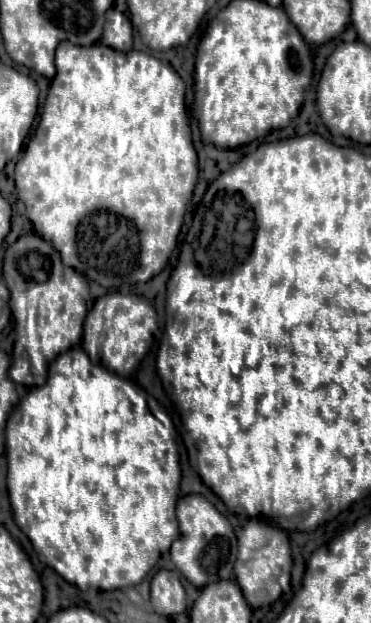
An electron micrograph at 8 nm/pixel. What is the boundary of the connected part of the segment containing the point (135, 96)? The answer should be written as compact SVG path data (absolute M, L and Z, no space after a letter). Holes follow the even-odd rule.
M62 42L56 50L56 76L50 84L40 124L34 132L34 138L28 142L24 156L16 164L16 194L26 204L26 216L32 220L34 228L42 238L46 238L60 254L66 266L72 266L86 278L98 282L106 288L118 288L122 284L138 284L148 282L156 276L164 264L168 262L172 250L177 247L178 232L182 226L184 210L188 200L192 198L192 190L198 180L198 156L192 146L188 111L185 104L185 85L178 72L158 58L144 52L118 52L102 44L92 46L76 46ZM66 86L94 86L94 90L66 90Z

